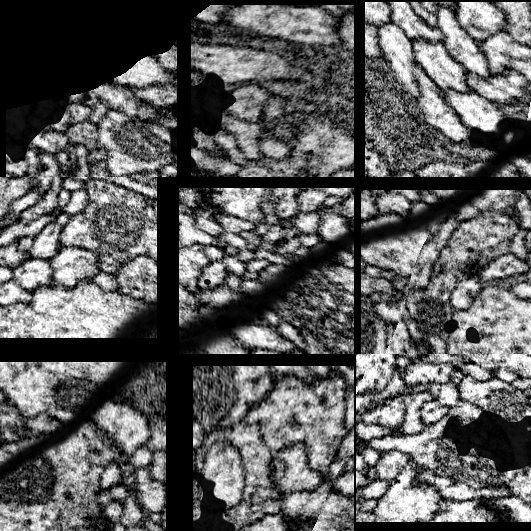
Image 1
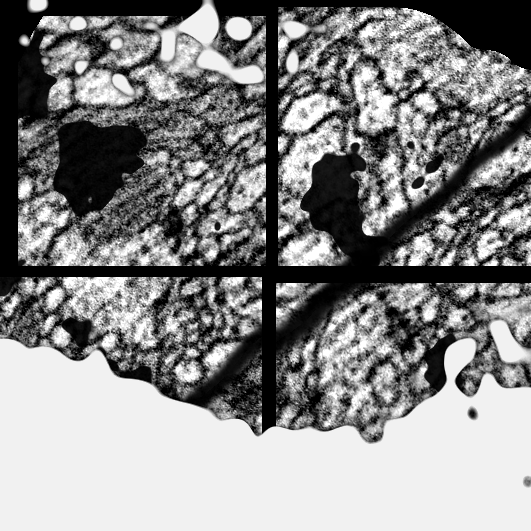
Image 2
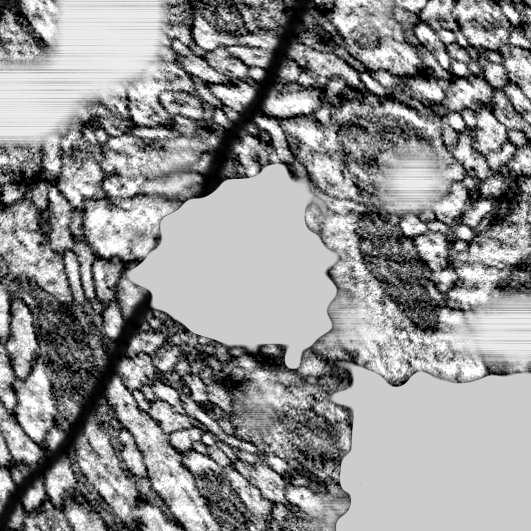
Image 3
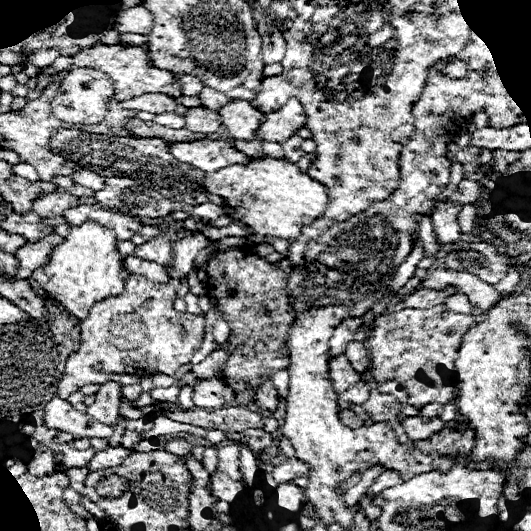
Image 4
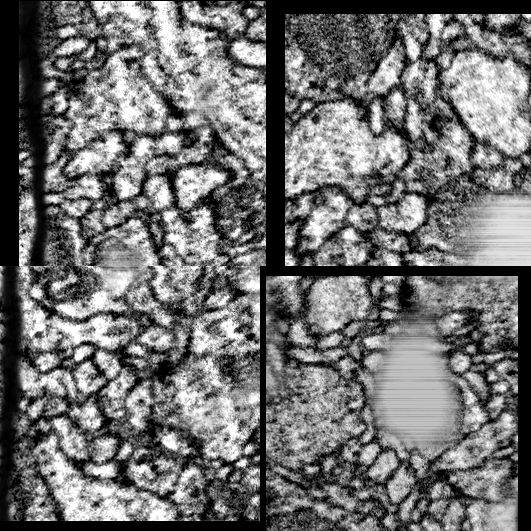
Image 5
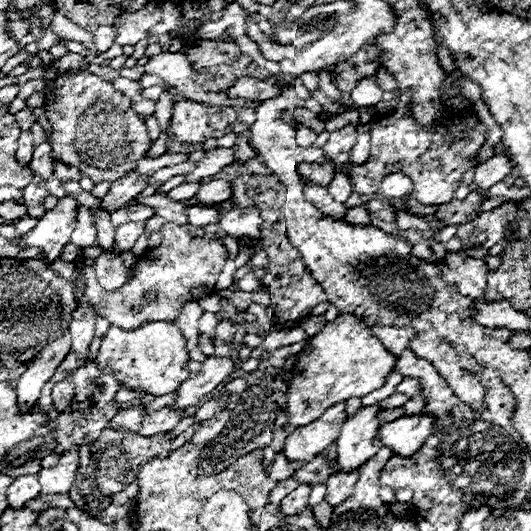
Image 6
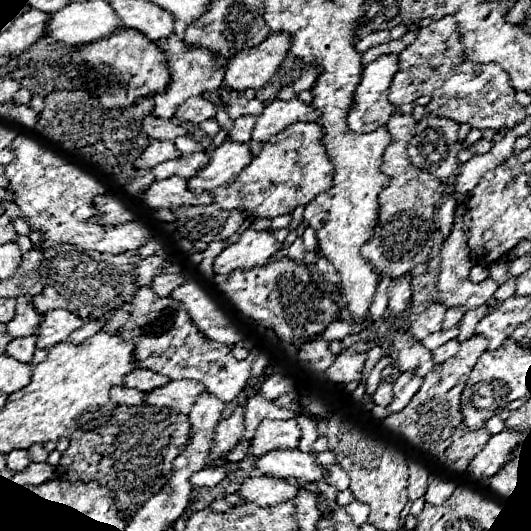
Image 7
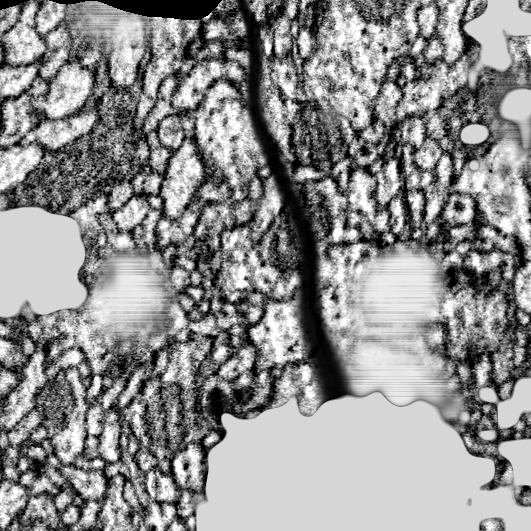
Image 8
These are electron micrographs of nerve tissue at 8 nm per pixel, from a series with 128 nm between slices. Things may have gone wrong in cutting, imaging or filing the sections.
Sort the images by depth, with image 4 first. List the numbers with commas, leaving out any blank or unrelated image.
4, 6, 5, 7, 2, 8, 1, 3

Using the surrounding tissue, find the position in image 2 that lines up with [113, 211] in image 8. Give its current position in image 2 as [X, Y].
[193, 172]

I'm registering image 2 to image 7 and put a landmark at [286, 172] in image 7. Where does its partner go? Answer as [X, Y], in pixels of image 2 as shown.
[304, 179]

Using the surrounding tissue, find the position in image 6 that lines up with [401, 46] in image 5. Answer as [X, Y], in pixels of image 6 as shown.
[72, 310]

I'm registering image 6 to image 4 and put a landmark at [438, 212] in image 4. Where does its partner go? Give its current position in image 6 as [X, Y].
[477, 292]

